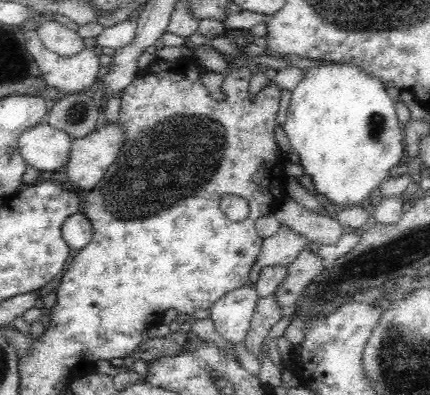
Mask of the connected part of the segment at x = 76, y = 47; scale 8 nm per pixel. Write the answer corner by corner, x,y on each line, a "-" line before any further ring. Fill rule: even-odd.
56,20
41,22
35,32
49,51
62,56
71,57
71,55
81,53
81,50
86,49
83,38
76,31

